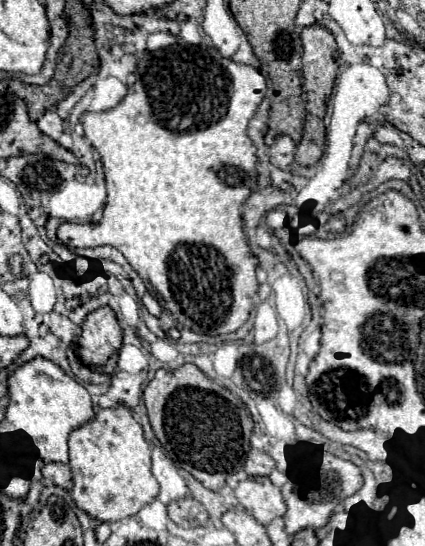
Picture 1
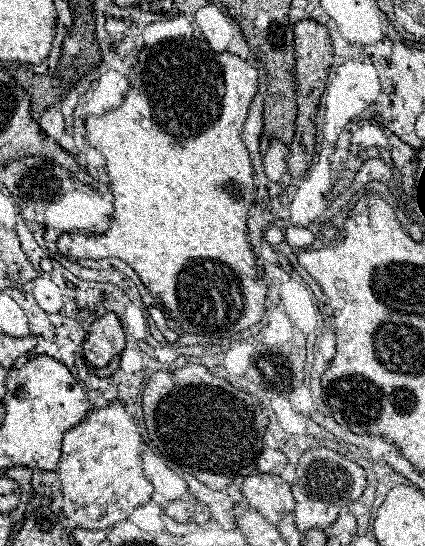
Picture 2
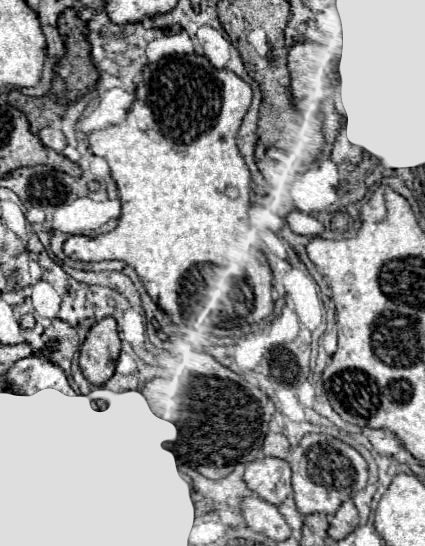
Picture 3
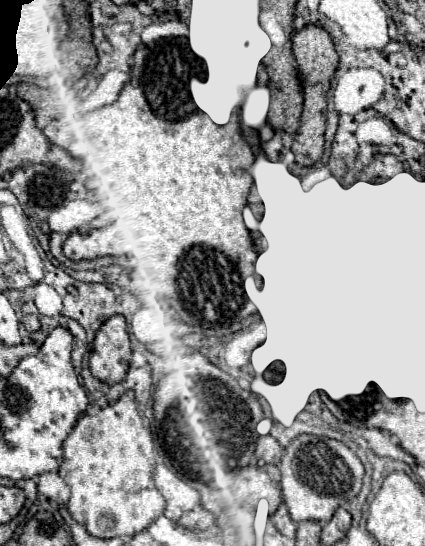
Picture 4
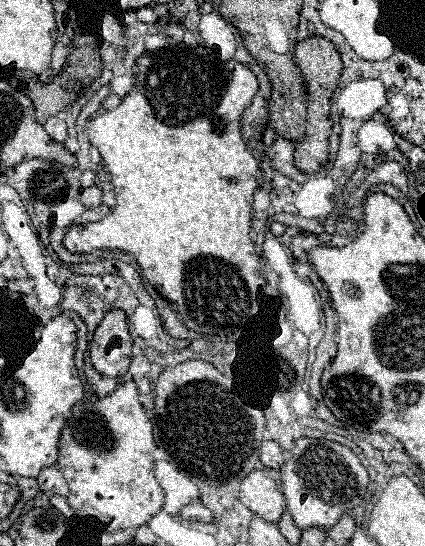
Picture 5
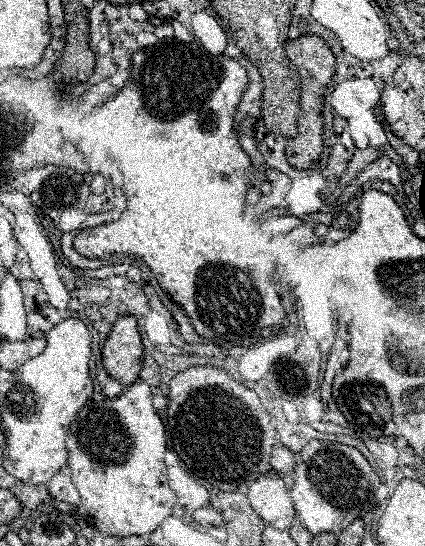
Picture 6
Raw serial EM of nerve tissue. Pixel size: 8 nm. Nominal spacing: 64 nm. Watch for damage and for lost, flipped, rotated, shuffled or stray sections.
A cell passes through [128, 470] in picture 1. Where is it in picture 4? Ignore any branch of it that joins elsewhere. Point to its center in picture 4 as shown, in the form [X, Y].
[109, 460]

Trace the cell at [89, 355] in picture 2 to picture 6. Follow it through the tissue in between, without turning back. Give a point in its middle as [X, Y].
[122, 356]

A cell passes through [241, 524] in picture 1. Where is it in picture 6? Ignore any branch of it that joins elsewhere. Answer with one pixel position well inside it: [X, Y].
[278, 544]

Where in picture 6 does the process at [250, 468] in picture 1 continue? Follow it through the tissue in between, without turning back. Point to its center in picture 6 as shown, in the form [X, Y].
[283, 460]

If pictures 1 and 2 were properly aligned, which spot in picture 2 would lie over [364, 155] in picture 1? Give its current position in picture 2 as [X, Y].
[348, 155]

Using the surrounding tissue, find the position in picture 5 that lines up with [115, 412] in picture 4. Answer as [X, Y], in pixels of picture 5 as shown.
[113, 406]

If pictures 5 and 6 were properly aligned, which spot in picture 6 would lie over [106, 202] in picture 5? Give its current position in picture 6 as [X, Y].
[115, 207]

